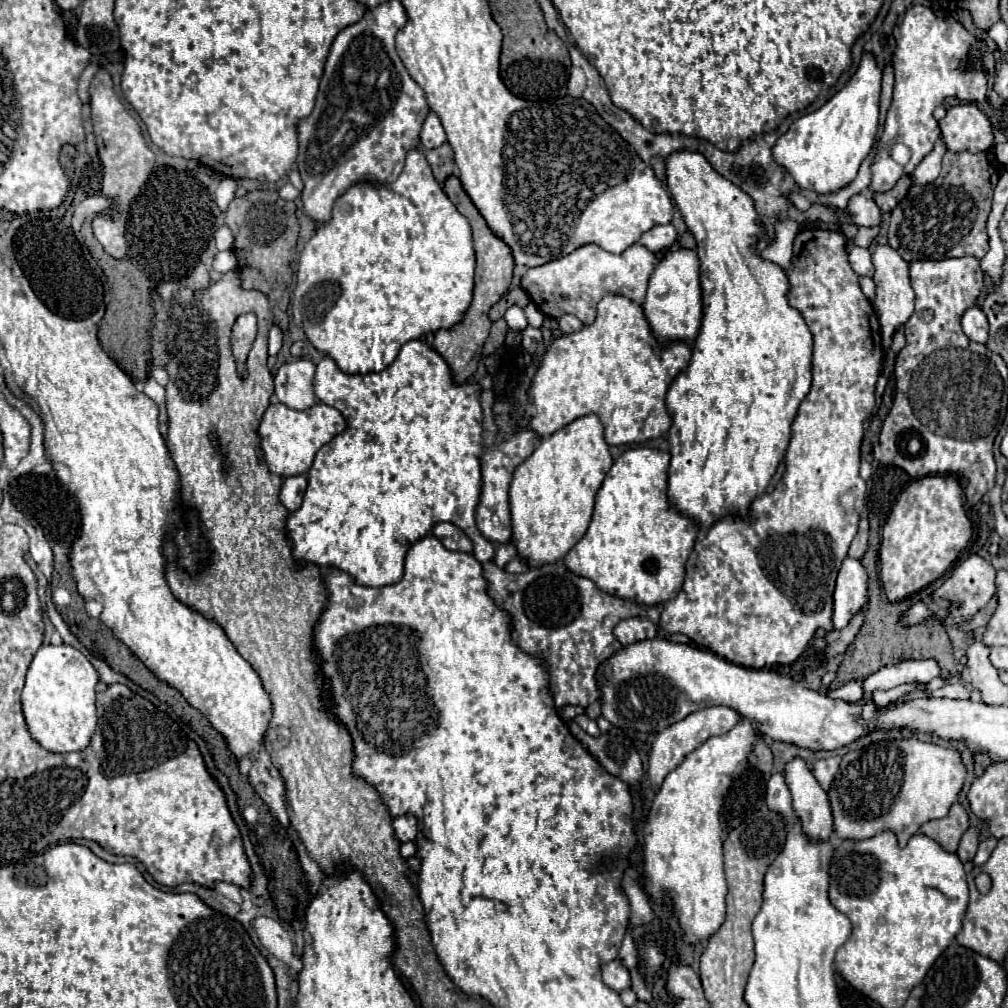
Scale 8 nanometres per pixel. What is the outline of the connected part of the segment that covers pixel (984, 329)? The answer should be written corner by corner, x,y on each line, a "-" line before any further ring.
978,305
966,309
966,313
962,315
962,331
976,343
988,341
988,321

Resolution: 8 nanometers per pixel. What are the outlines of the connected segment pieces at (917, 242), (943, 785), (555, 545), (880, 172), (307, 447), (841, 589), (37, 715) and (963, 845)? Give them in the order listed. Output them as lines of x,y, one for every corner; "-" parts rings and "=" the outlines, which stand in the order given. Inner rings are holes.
952,153
942,159
942,173
934,183
912,185
910,193
892,209
888,245
900,253
904,261
938,261
948,257
972,255
982,259
988,251
986,217
992,207
992,185
996,169
984,153
=
914,737
880,741
850,751
842,757
840,771
828,791
834,833
840,839
862,841
892,831
898,837
898,845
906,845
926,821
946,817
964,785
964,779
966,769
954,749
918,741
=
586,415
542,439
534,453
516,469
510,483
512,543
516,545
518,557
524,559
530,569
562,559
584,537
592,519
594,495
600,489
610,467
612,457
608,443
604,441
604,427
596,415
=
914,5
908,7
904,13
904,19
900,25
894,27
894,37
896,37
896,53
894,53
894,75
896,75
896,83
894,83
894,97
892,97
892,105
888,109
888,117
886,117
886,127
884,127
884,135
880,137
878,143
878,153
872,165
872,183
868,187
868,191
888,191
894,187
894,183
902,177
902,175
910,175
914,171
914,167
924,159
924,155
928,155
934,147
934,141
940,135
940,127
938,121
934,119
932,111
946,99
946,97
958,97
958,99
966,99
970,103
976,101
984,101
986,97
986,73
982,71
982,67
968,63
970,59
970,51
972,51
972,43
974,37
956,21
956,19
940,19
934,15
934,11
930,7
924,5
-
896,143
904,143
910,151
912,157
906,165
898,165
892,157
890,157
890,149
=
276,403
266,409
258,427
258,435
268,469
280,477
292,477
292,475
306,473
312,467
316,451
322,445
330,443
344,429
346,429
346,421
340,415
340,411
326,403
316,403
306,411
294,411
282,403
=
846,557
836,579
832,625
834,631
848,625
848,621
866,605
868,601
868,575
858,559
=
42,645
26,673
22,689
22,713
30,735
52,753
82,751
96,729
98,673
84,653
72,645
=
968,829
960,839
960,847
958,847
956,855
962,863
966,863
966,861
974,859
976,849
978,849
978,829

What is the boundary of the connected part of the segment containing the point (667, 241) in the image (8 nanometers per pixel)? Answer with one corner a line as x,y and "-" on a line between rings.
656,225
640,237
640,243
652,253
658,253
658,251
670,249
676,243
676,239
678,239
678,233
672,225

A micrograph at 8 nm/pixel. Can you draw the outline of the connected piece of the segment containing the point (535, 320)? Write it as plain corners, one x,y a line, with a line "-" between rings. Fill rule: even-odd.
530,301
526,307
524,307
524,311
526,311
526,319
528,319
528,323
532,325
532,327
542,327
542,321
544,321
544,315
540,313
540,309

